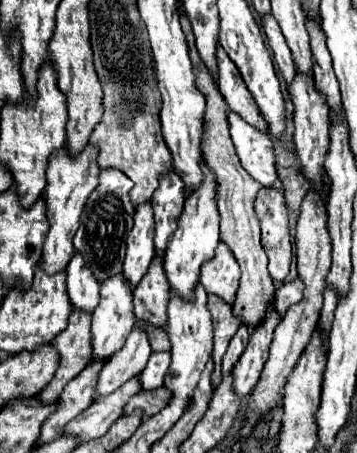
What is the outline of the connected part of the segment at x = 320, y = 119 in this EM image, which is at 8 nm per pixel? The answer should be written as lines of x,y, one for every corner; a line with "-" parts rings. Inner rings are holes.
296,70
294,82
288,86
290,98
294,102
294,150
300,158
302,170
306,172
306,176
310,178
312,188
316,188
318,192
322,190
322,174
324,174
324,158
326,158
326,150
328,150
328,130
330,130
330,122
328,122
328,112
330,108
326,106
326,102
322,102
322,96
318,94
318,88
314,86
314,78
306,78
306,74
302,74
300,70

